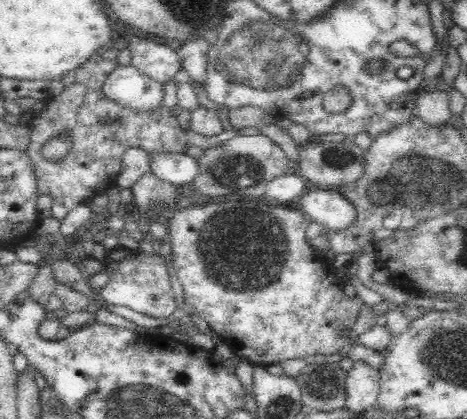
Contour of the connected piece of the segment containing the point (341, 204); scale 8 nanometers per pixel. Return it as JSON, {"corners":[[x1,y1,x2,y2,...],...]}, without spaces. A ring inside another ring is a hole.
{"corners":[[309,188,301,196,301,206,310,222,319,223,331,234,348,229,356,221,355,205,342,196,338,189]]}

